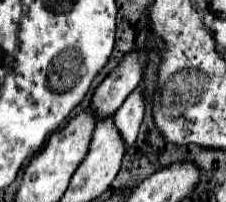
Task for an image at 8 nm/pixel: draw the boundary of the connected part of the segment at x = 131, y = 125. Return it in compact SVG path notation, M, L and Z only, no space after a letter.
M140 83L122 103L122 107L116 113L116 127L122 133L126 147L130 147L136 141L140 123L144 119L144 107L146 107L146 97L144 97L144 83Z

